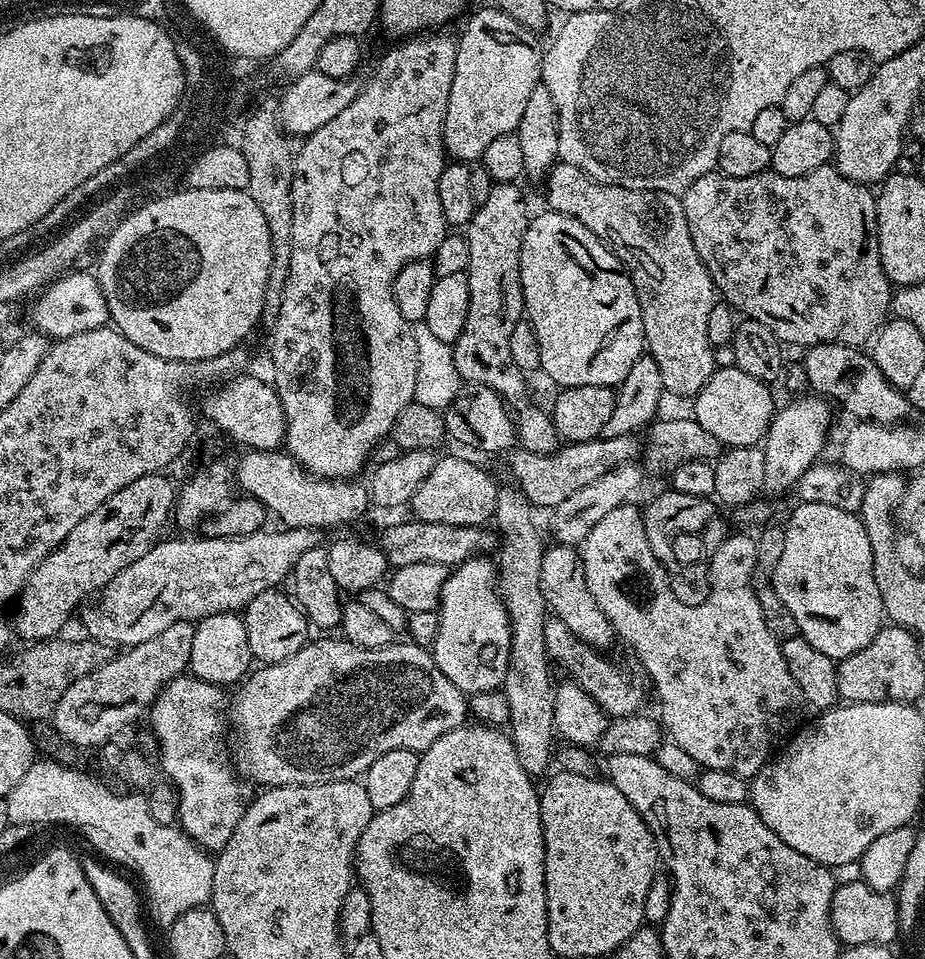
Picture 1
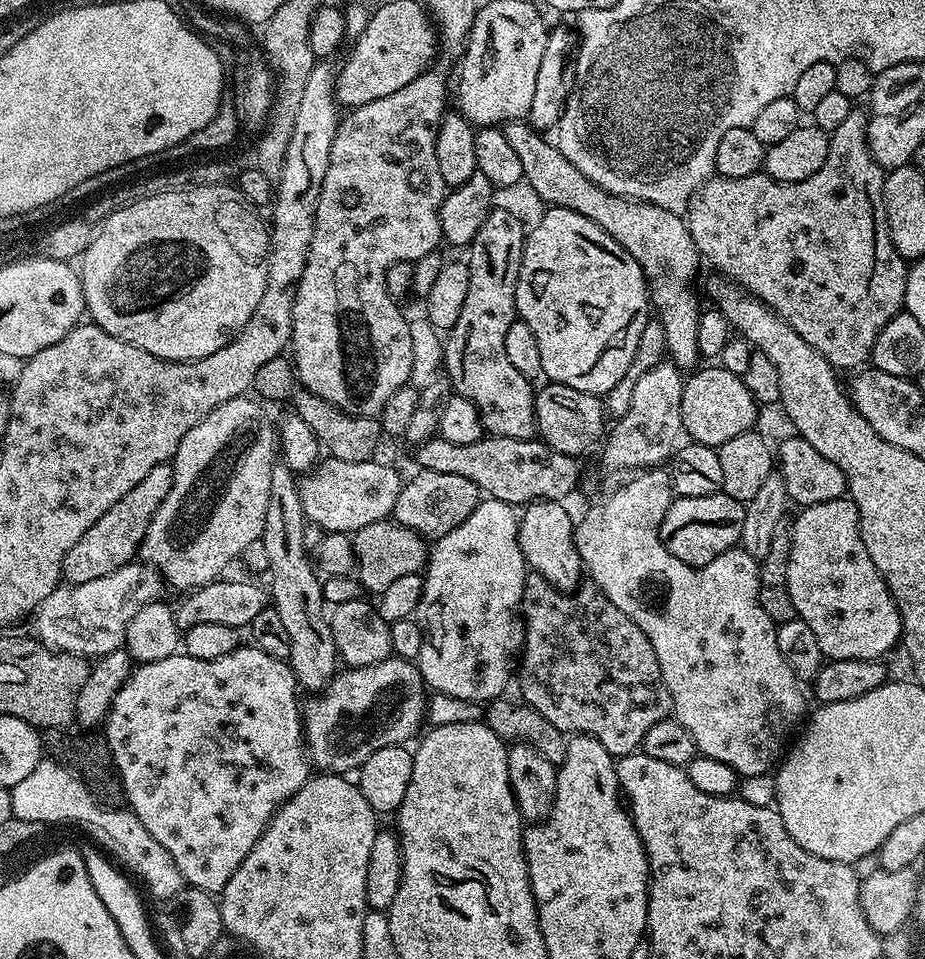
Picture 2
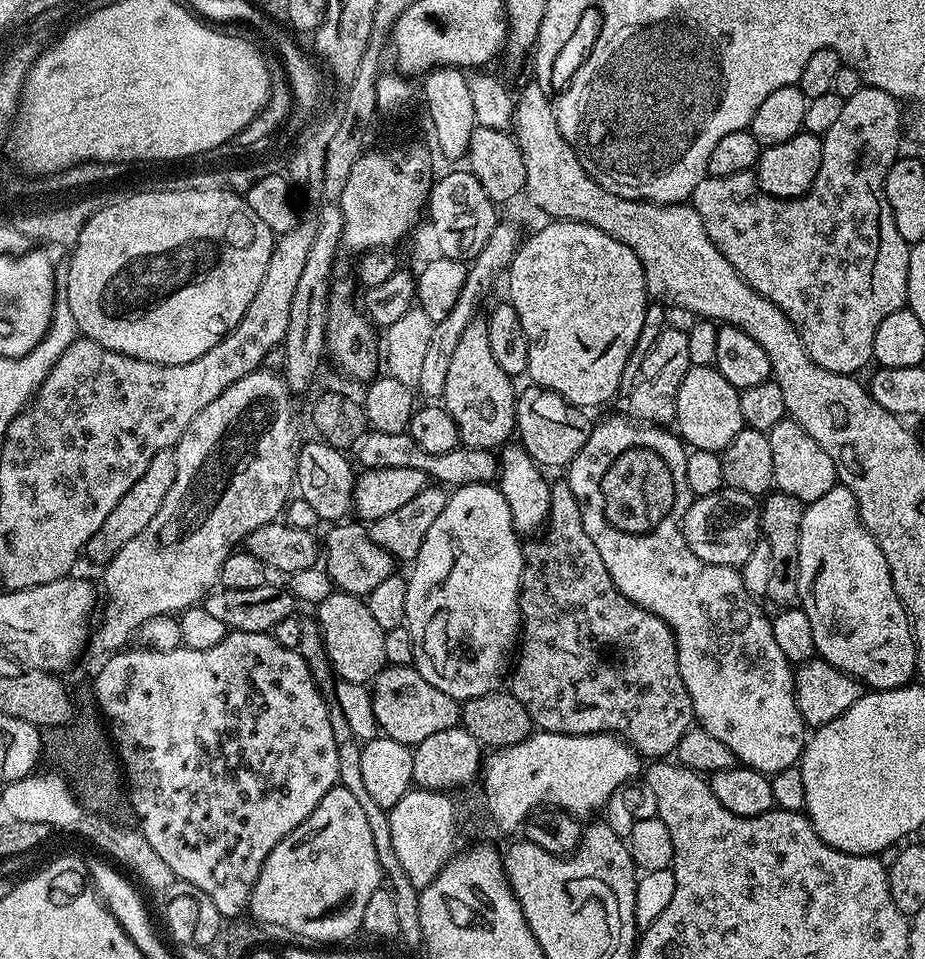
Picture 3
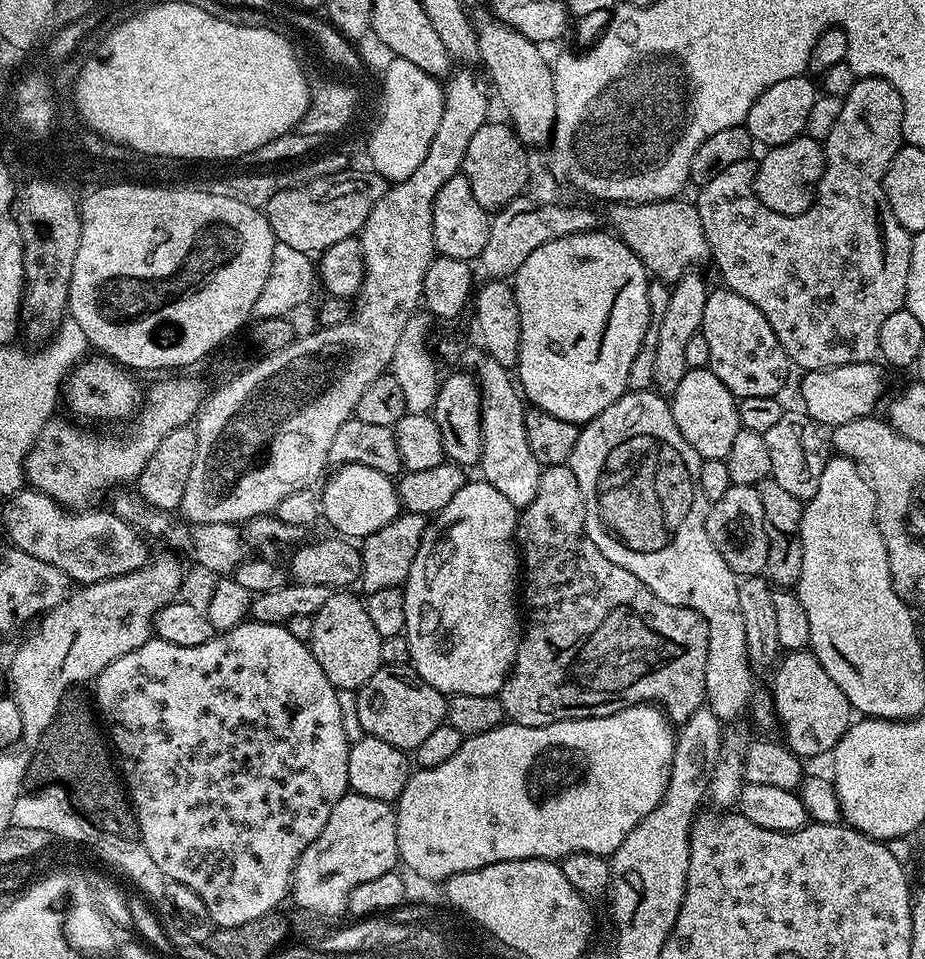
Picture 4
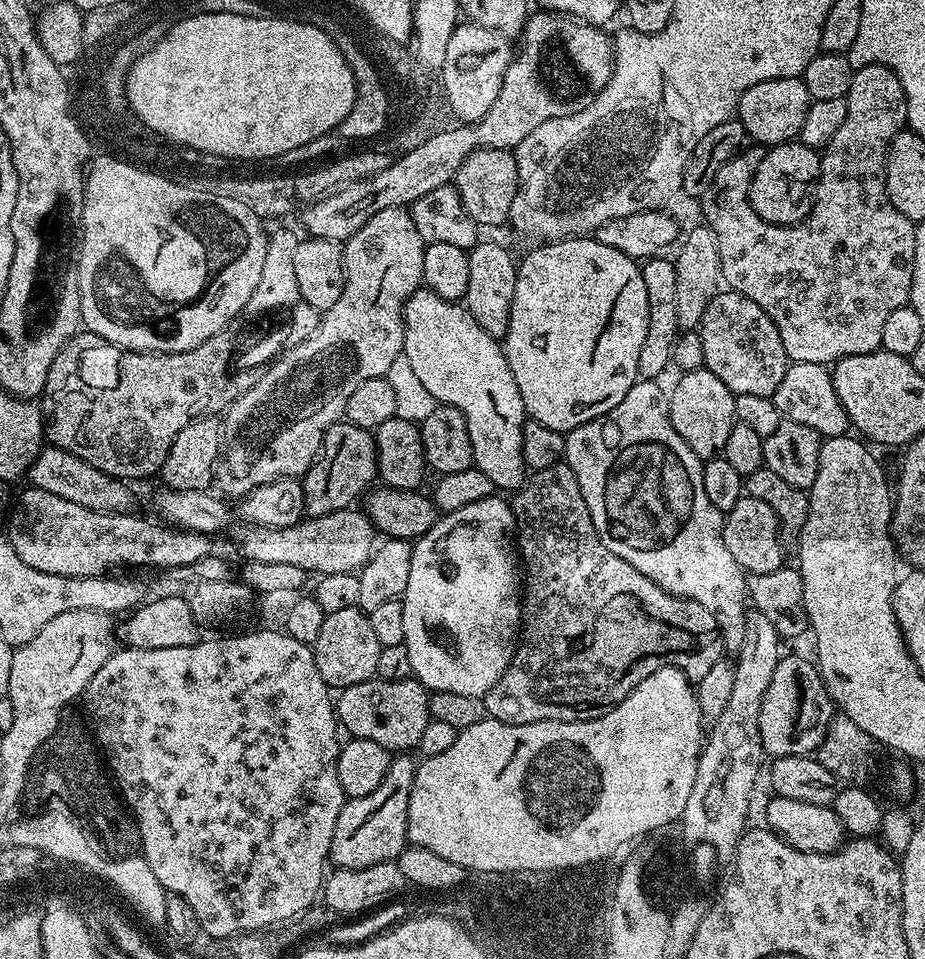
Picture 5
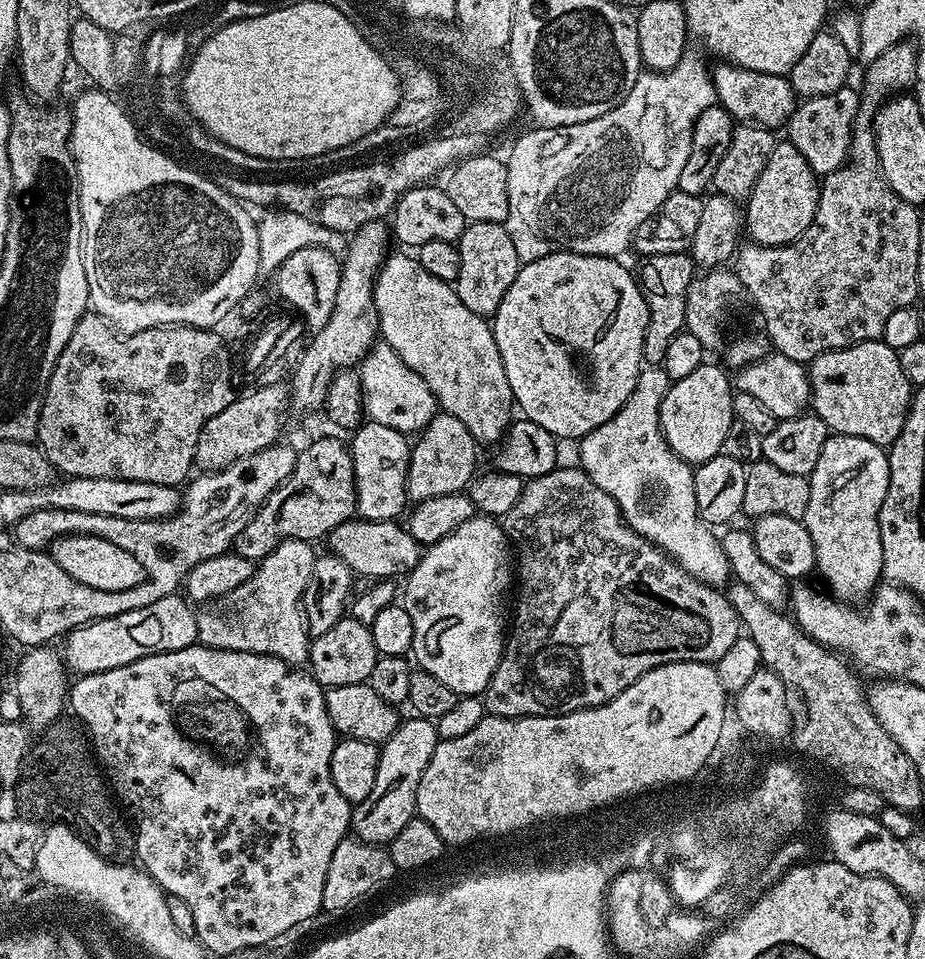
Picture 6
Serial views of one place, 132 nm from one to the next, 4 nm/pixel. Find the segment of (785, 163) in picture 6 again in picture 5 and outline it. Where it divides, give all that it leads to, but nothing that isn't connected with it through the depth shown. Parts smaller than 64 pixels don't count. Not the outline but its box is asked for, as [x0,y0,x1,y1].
[748,139,820,224]

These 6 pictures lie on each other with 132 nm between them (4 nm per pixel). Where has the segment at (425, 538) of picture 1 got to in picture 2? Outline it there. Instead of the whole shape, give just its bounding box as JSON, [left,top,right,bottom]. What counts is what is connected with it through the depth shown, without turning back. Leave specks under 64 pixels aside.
[351,518,430,594]

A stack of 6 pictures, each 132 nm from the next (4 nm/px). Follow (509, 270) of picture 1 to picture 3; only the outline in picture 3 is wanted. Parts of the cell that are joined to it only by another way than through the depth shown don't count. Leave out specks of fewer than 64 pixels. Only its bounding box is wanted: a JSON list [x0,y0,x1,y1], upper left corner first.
[442,319,518,450]

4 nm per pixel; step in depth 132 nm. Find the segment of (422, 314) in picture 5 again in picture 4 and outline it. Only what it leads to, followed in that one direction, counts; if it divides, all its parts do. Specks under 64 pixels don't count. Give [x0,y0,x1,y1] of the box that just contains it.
[460,347,542,509]

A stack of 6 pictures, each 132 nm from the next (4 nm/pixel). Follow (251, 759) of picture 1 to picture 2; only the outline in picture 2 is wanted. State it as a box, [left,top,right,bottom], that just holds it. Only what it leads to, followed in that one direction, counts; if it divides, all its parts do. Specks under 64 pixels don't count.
[302,658,426,774]

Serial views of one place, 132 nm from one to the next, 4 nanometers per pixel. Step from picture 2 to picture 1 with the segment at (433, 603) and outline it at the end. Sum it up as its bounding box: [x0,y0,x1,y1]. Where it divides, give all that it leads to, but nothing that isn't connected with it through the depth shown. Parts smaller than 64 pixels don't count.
[430,558,512,694]

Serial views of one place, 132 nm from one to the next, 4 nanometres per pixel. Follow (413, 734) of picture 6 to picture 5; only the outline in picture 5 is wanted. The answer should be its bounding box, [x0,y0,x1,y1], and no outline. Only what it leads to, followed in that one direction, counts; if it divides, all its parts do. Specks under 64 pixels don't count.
[330,754,416,868]

